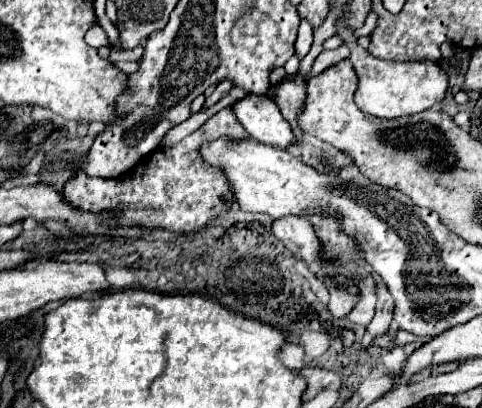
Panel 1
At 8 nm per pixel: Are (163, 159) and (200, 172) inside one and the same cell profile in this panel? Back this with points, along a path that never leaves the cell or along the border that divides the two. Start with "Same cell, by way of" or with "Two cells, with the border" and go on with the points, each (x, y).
Same cell, by way of (163, 162), (195, 177)

